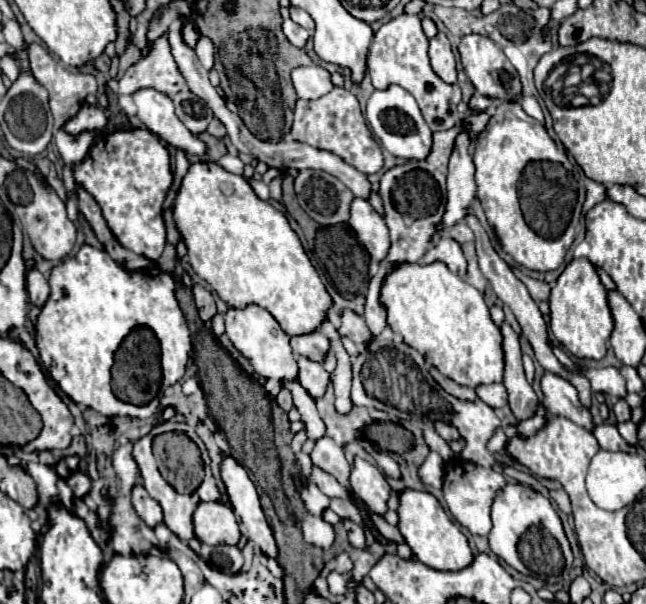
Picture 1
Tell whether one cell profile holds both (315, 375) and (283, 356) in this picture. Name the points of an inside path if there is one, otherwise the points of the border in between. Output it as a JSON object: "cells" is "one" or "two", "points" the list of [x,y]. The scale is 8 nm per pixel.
{"cells":"two","points":[[297,379],[299,374],[299,368],[297,365],[298,356]]}

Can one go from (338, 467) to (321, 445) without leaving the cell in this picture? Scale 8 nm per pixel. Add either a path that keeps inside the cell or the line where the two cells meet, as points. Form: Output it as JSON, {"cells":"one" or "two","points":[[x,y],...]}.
{"cells":"one","points":[[333,454]]}

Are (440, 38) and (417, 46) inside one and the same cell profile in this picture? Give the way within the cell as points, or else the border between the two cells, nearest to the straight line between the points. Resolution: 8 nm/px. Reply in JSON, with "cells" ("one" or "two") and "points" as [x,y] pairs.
{"cells":"two","points":[[429,39],[429,57],[432,65],[432,70],[434,70],[434,72],[442,80],[444,80],[444,82],[447,82],[448,84],[456,83]]}

